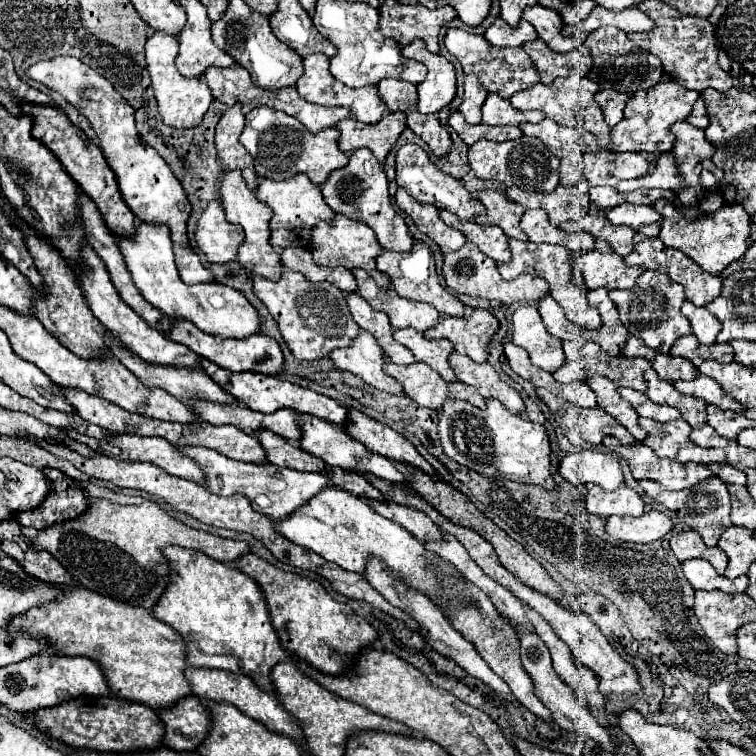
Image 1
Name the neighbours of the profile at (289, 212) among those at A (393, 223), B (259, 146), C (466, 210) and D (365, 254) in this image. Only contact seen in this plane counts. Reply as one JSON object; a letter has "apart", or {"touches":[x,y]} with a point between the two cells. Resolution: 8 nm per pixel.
{"A":{"touches":[325,200]},"B":{"touches":[291,176]},"C":"apart","D":{"touches":[315,224]}}

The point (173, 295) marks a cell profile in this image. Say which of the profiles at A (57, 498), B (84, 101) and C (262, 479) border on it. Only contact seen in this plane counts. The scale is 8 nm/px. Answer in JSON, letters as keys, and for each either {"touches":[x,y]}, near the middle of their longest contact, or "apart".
{"A":"apart","B":{"touches":[174,254]},"C":"apart"}

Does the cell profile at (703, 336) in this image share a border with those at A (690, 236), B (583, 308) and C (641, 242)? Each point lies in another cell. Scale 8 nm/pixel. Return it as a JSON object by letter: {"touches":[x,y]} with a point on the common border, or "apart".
{"A":"apart","B":"apart","C":{"touches":[695,304]}}

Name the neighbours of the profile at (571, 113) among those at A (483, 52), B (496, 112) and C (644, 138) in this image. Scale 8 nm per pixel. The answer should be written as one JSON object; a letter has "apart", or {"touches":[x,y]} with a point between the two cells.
{"A":{"touches":[523,89]},"B":{"touches":[527,109]},"C":{"touches":[610,138]}}

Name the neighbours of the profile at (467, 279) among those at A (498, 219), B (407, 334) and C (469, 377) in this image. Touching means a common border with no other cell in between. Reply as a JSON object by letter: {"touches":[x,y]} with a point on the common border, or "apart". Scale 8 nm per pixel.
{"A":"apart","B":"apart","C":"apart"}

